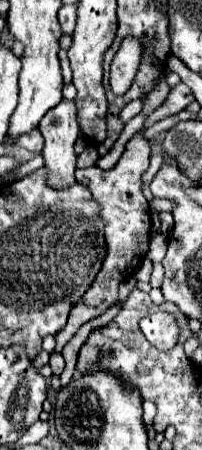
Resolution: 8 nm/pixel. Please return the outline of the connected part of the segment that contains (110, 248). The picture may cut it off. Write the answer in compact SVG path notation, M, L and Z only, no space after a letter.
M139 130L125 146L123 156L119 158L119 162L115 164L113 170L103 172L97 166L79 170L79 174L83 178L89 178L89 190L93 194L93 200L99 204L99 216L105 224L105 242L107 242L107 256L105 262L101 266L101 272L97 274L95 282L91 284L91 288L85 292L85 296L71 308L67 326L57 332L55 340L54 352L59 354L63 350L63 346L75 336L75 332L89 322L95 316L101 316L109 306L113 306L117 302L117 286L119 282L131 278L137 268L141 266L143 258L147 256L149 250L149 234L151 234L151 212L149 212L149 204L143 196L141 190L141 174L147 170L149 166L149 154L151 154L151 146L149 140L145 138L145 130Z

